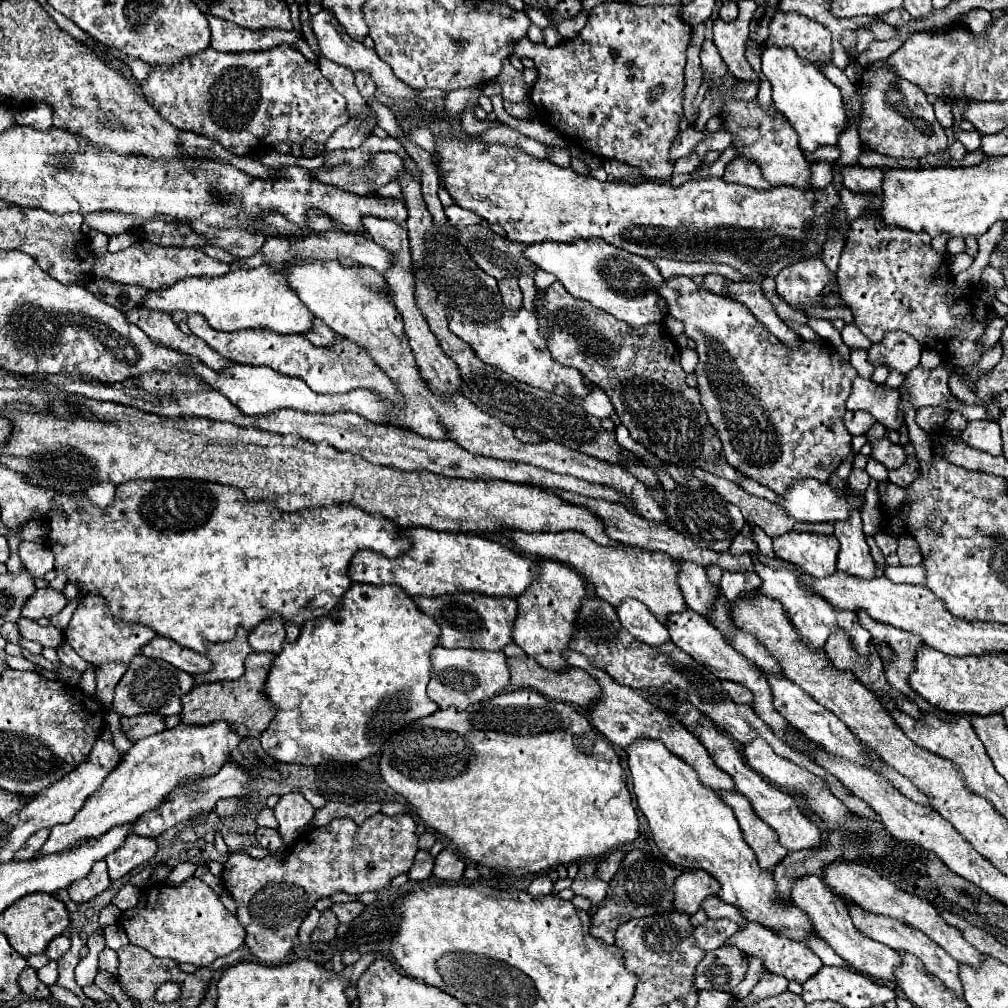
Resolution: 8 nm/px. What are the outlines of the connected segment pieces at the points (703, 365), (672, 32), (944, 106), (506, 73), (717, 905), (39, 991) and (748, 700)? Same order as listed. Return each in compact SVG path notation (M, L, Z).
M690 277L664 279L660 297L668 301L670 315L684 323L684 333L696 341L696 351L700 355L696 367L700 403L722 439L726 461L742 475L770 487L778 495L798 479L814 477L826 483L830 473L852 453L852 435L842 423L846 399L852 391L852 381L858 375L850 361L840 359L838 349L822 341L814 343L800 339L796 349L784 345L772 337L746 307L702 289Z
M600 3L592 9L588 25L574 39L564 39L556 47L534 45L530 39L522 39L516 43L513 54L520 59L530 57L538 69L532 103L542 123L556 127L570 143L600 159L616 159L640 167L644 179L668 181L674 173L670 147L678 135L678 123L684 117L682 91L690 35L692 27L682 21L680 7Z
M936 99L936 101L934 101L934 111L936 111L936 117L938 117L938 121L940 121L942 127L952 127L952 125L954 125L952 111L950 111L950 103L948 103L948 101Z
M508 59L502 63L502 71L496 77L496 81L502 87L502 97L504 99L514 101L514 103L528 103L530 101L530 95L528 95L530 87L526 85L526 81L522 77L522 71L514 69Z
M706 897L706 899L702 901L702 909L704 909L704 913L706 913L710 919L722 919L722 917L726 917L726 919L732 919L734 923L738 923L740 927L748 923L748 921L740 915L740 911L738 911L736 907L724 903L724 901L718 899L718 897Z
M26 967L24 973L20 973L18 981L20 981L20 989L22 989L24 995L28 995L28 997L32 997L32 999L50 999L50 991L48 991L48 987L38 979L36 969Z
M724 681L724 691L730 695L732 701L736 703L746 703L746 705L752 705L754 701L754 695L740 683L734 683L734 681Z

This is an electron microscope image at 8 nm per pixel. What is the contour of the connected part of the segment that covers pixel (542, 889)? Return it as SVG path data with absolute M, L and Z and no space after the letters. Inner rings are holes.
M551 869L544 872L542 875L535 877L527 891L535 898L539 897L540 895L548 895L552 893L553 885L557 879L558 874L556 870Z

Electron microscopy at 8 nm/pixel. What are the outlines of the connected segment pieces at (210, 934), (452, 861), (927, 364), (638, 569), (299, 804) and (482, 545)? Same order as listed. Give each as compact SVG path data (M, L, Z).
M190 877L178 887L168 887L168 883L148 885L142 889L138 905L122 913L120 927L126 931L132 945L146 949L154 957L174 959L176 963L206 967L214 959L244 945L244 927L222 905L218 895L204 881L198 881L198 877Z
M444 849L434 859L432 875L442 881L458 881L464 873L464 861L450 849Z
M924 349L922 351L922 361L920 361L920 365L924 367L924 369L934 369L934 367L938 367L942 363L942 357L936 353L936 351L932 351L932 349Z
M502 529L502 535L506 535L524 553L556 559L560 563L566 563L574 571L582 573L586 581L596 589L596 597L608 601L614 607L618 607L620 601L632 597L642 601L656 617L660 617L662 623L666 623L670 613L680 613L686 609L684 595L676 583L680 567L664 553L646 553L630 545L618 545L618 547L598 545L592 539L584 537L580 531L524 533L524 531Z
M288 793L288 795L282 795L280 801L276 803L274 815L280 823L278 827L280 835L288 843L292 843L296 839L298 829L306 827L312 821L314 807L300 793Z
M412 527L402 531L412 547L400 557L388 559L376 551L362 549L356 553L350 565L350 579L358 583L388 583L402 587L408 595L444 595L444 593L482 593L492 597L518 597L540 573L538 561L526 559L508 547L484 539L480 535L466 533L444 533L428 527Z

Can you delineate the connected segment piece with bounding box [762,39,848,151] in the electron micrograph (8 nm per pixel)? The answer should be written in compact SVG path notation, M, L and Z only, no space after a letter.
M770 39L762 43L762 73L772 83L772 99L776 109L790 121L800 139L802 151L816 151L822 145L836 145L840 133L848 127L846 109L842 105L840 89L828 81L822 71L798 57L790 47L778 47Z

